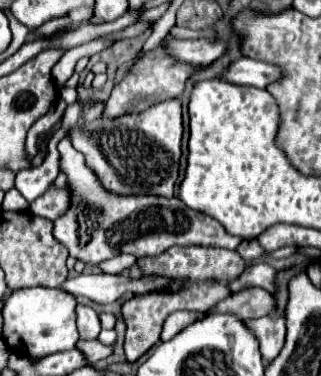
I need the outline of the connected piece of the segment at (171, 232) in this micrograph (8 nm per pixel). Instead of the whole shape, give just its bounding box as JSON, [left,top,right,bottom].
[54,136,242,266]

